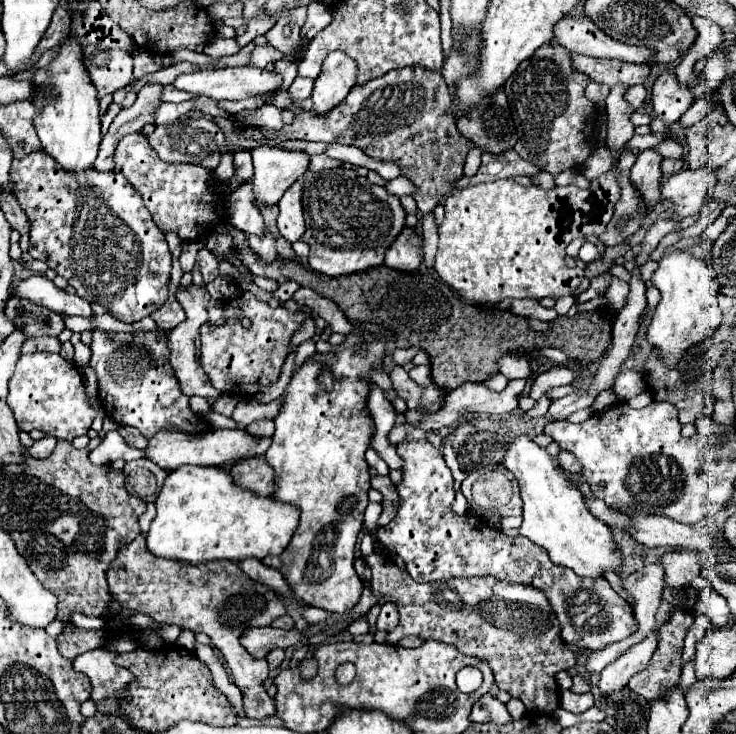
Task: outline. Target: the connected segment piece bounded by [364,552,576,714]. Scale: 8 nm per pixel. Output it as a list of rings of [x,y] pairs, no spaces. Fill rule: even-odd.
[[[372,552],[364,558],[368,568],[372,570],[372,592],[382,598],[390,596],[392,602],[398,604],[400,624],[396,630],[388,634],[388,642],[396,644],[406,636],[420,636],[424,640],[440,640],[444,644],[456,646],[466,656],[474,656],[484,660],[496,678],[500,690],[506,690],[510,696],[520,698],[528,712],[536,714],[552,714],[560,708],[560,690],[554,676],[560,670],[568,670],[576,666],[576,654],[570,646],[560,638],[558,618],[546,598],[546,594],[534,586],[526,584],[510,584],[496,580],[494,576],[476,576],[476,578],[450,578],[442,580],[442,584],[434,582],[414,582],[406,570],[400,570],[392,558],[382,552]]]

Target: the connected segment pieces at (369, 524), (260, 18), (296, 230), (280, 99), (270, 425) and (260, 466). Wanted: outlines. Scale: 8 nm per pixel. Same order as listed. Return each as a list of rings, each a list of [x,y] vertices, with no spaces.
[[[368,504],[368,508],[366,508],[366,520],[364,520],[364,524],[366,524],[366,528],[372,532],[372,538],[376,540],[376,530],[378,530],[378,518],[380,518],[380,512],[382,512],[382,504]]]
[[[262,12],[262,14],[258,14],[256,18],[252,18],[252,20],[248,22],[246,32],[244,32],[244,34],[240,34],[240,36],[236,36],[234,40],[236,40],[236,44],[238,44],[240,48],[244,48],[244,46],[246,46],[248,42],[252,42],[256,36],[266,34],[274,24],[276,24],[276,18],[266,16],[266,14]]]
[[[296,180],[288,192],[278,202],[280,214],[278,214],[278,230],[288,242],[296,242],[302,238],[306,224],[304,224],[304,212],[302,212],[302,180]]]
[[[278,92],[278,94],[274,94],[272,98],[268,98],[266,104],[274,104],[276,108],[286,110],[286,108],[292,108],[292,98],[290,98],[288,92]]]
[[[258,420],[252,422],[250,426],[246,426],[246,432],[256,436],[256,438],[264,438],[264,436],[272,436],[274,434],[274,422],[272,420]]]
[[[264,456],[240,460],[230,468],[230,474],[238,486],[244,486],[260,496],[274,494],[274,470],[268,468]]]

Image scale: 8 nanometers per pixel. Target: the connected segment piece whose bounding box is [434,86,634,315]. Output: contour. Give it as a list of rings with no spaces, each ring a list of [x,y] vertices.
[[[614,86],[610,90],[610,96],[606,100],[606,114],[608,114],[608,138],[606,144],[610,144],[614,168],[590,182],[588,188],[576,188],[576,186],[556,186],[552,190],[544,190],[538,186],[524,188],[510,180],[494,180],[486,184],[474,184],[466,186],[462,190],[456,190],[446,198],[446,216],[442,226],[438,228],[440,242],[438,242],[438,254],[434,270],[438,276],[450,284],[462,298],[484,304],[484,302],[500,302],[504,298],[544,298],[552,296],[556,298],[554,309],[559,315],[566,315],[576,298],[572,296],[572,290],[580,284],[584,278],[582,268],[568,268],[566,266],[566,246],[576,238],[586,236],[600,236],[606,230],[606,224],[610,222],[614,214],[614,206],[620,200],[620,188],[618,188],[618,168],[616,160],[620,156],[620,150],[624,144],[634,136],[634,126],[630,124],[630,116],[634,108],[626,104],[622,98],[626,92],[626,86]]]

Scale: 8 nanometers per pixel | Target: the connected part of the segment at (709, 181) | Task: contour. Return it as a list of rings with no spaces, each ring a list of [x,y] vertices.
[[[704,166],[698,170],[682,170],[662,184],[662,196],[674,204],[674,212],[682,218],[698,214],[706,196],[714,192],[718,182],[718,168]]]

